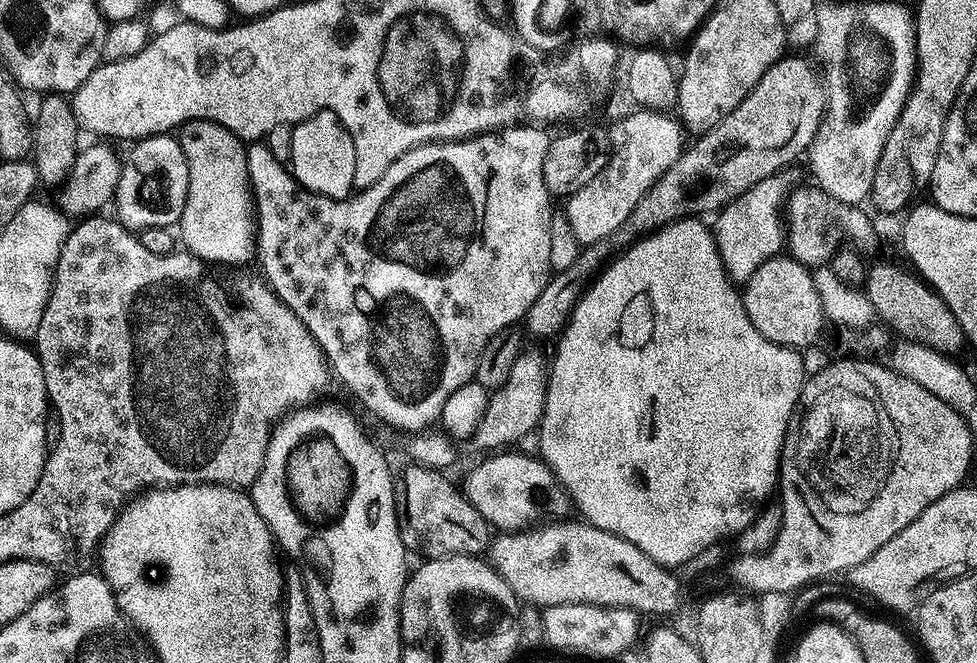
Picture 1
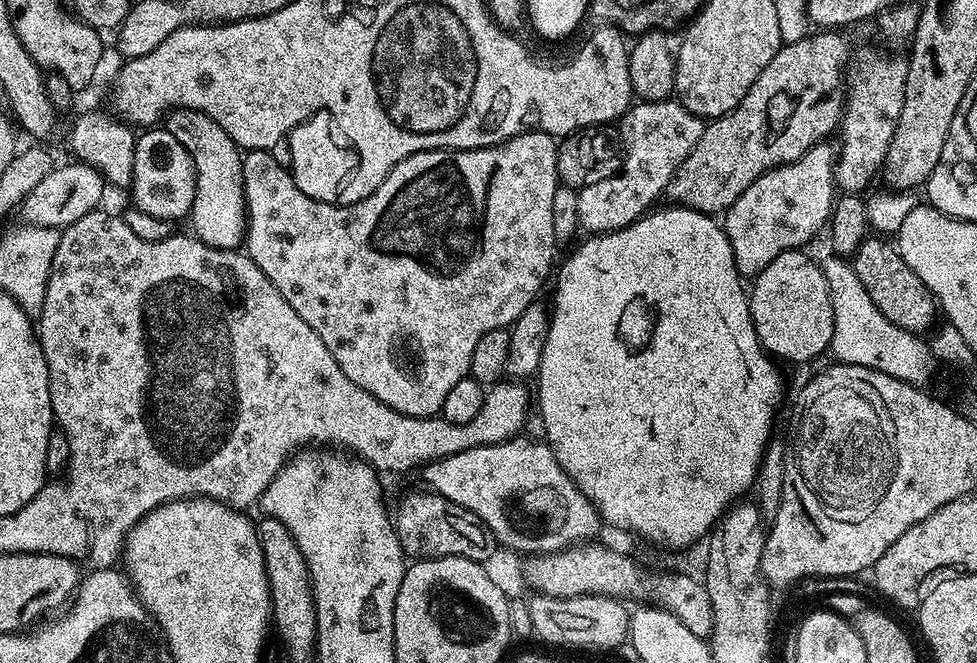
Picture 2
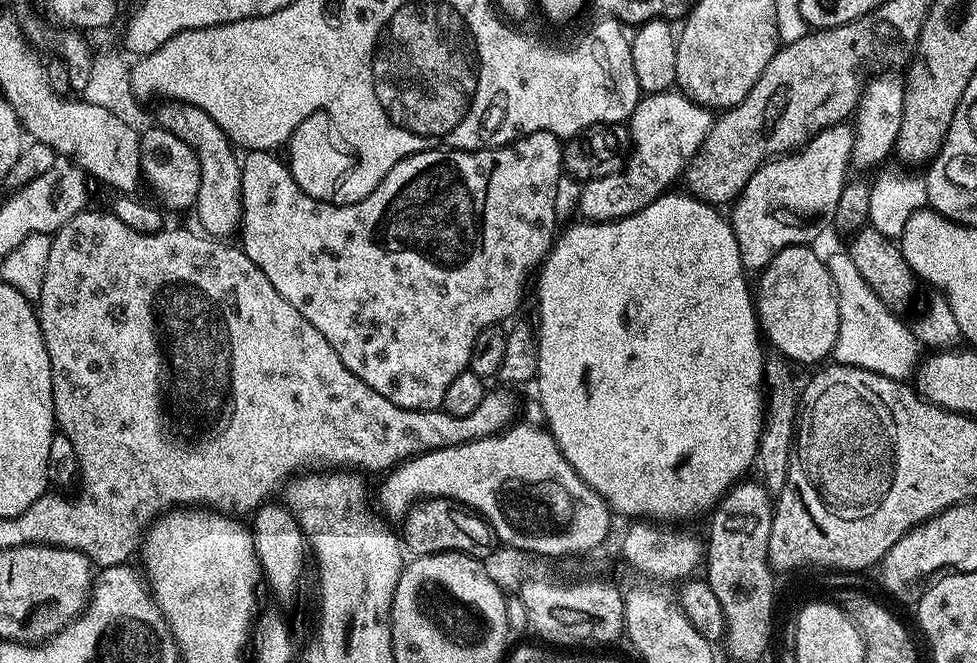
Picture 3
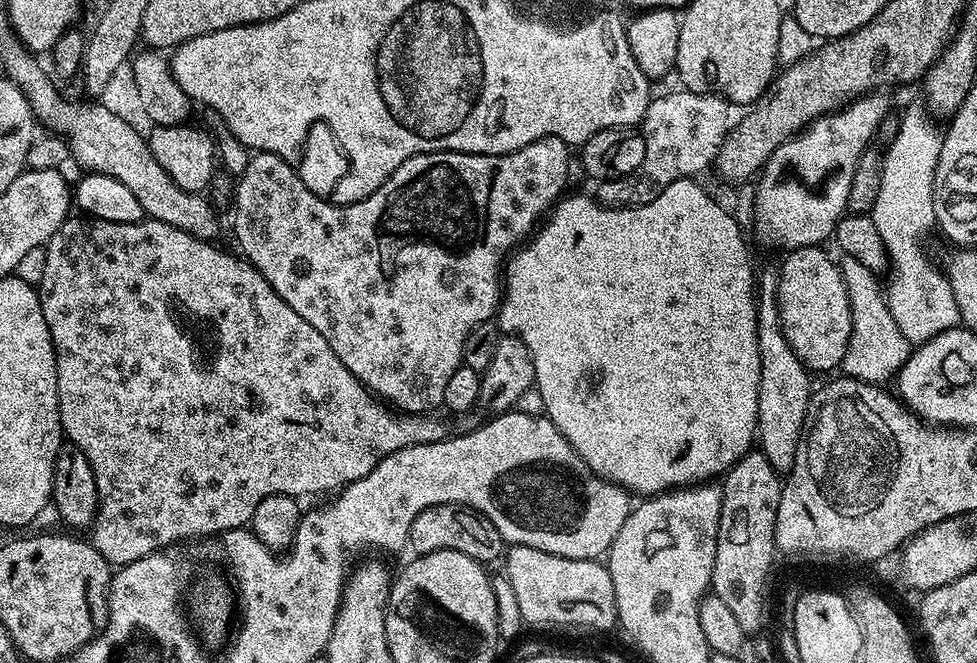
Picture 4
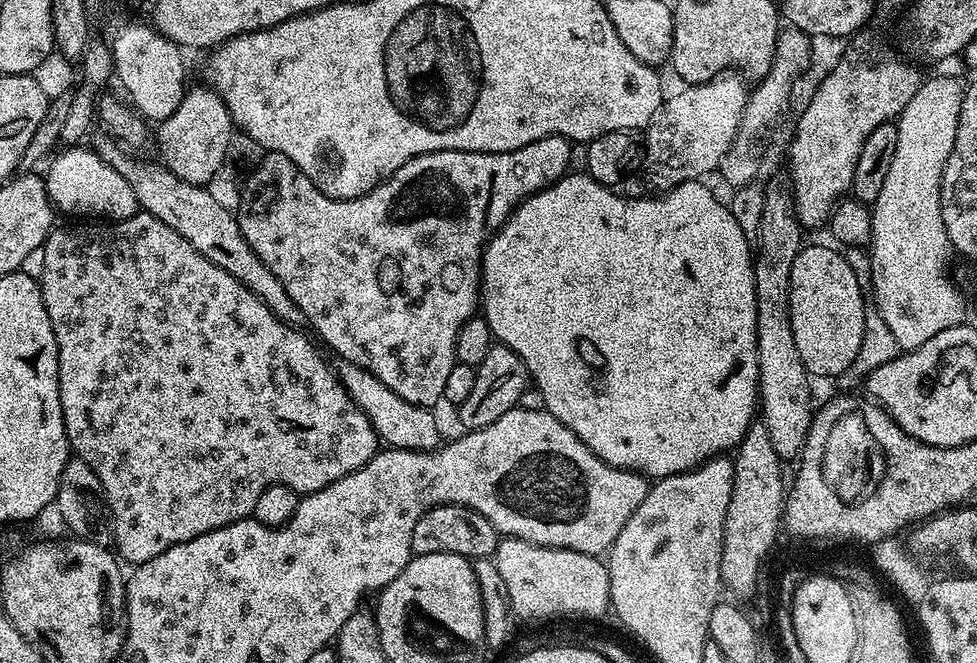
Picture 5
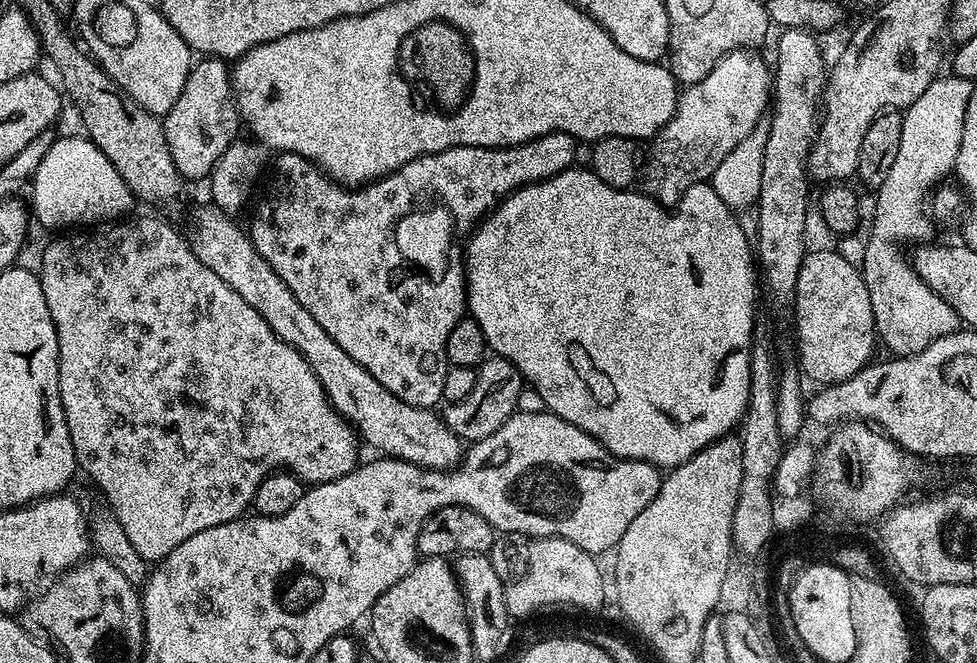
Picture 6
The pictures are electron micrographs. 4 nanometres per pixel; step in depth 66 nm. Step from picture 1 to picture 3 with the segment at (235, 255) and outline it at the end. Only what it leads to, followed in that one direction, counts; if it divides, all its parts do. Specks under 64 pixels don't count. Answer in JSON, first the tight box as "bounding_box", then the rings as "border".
{"bounding_box":[154,99,241,238],"border":[[[165,99],[164,104],[154,108],[154,120],[159,127],[174,134],[174,138],[182,138],[196,151],[196,157],[200,162],[200,173],[202,182],[198,186],[198,198],[194,205],[194,213],[200,219],[199,227],[207,235],[213,238],[228,238],[237,231],[240,226],[240,165],[241,161],[236,160],[238,155],[228,136],[217,124],[212,123],[210,114],[203,112],[198,106],[187,104],[185,100]]]}

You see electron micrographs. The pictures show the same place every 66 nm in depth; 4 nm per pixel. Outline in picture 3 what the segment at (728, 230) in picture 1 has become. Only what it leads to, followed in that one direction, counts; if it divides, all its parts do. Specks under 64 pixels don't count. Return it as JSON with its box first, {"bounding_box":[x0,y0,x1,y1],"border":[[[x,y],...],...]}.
{"bounding_box":[730,122,856,270],"border":[[[845,122],[843,124],[834,124],[829,128],[823,128],[817,136],[811,137],[806,143],[800,145],[799,148],[785,152],[783,156],[777,156],[773,159],[768,160],[761,166],[757,172],[750,178],[750,182],[746,182],[746,186],[741,190],[739,196],[736,197],[734,203],[730,208],[730,223],[734,230],[734,238],[738,238],[738,250],[740,251],[740,257],[744,263],[745,269],[752,270],[763,270],[768,267],[769,262],[774,259],[782,250],[786,250],[790,246],[798,246],[799,244],[811,245],[812,240],[816,240],[824,232],[824,227],[829,227],[832,224],[834,218],[834,210],[838,210],[838,198],[842,195],[842,190],[845,184],[850,179],[850,173],[848,168],[852,164],[852,151],[854,150],[854,142],[856,141],[856,133],[851,123]]]}

